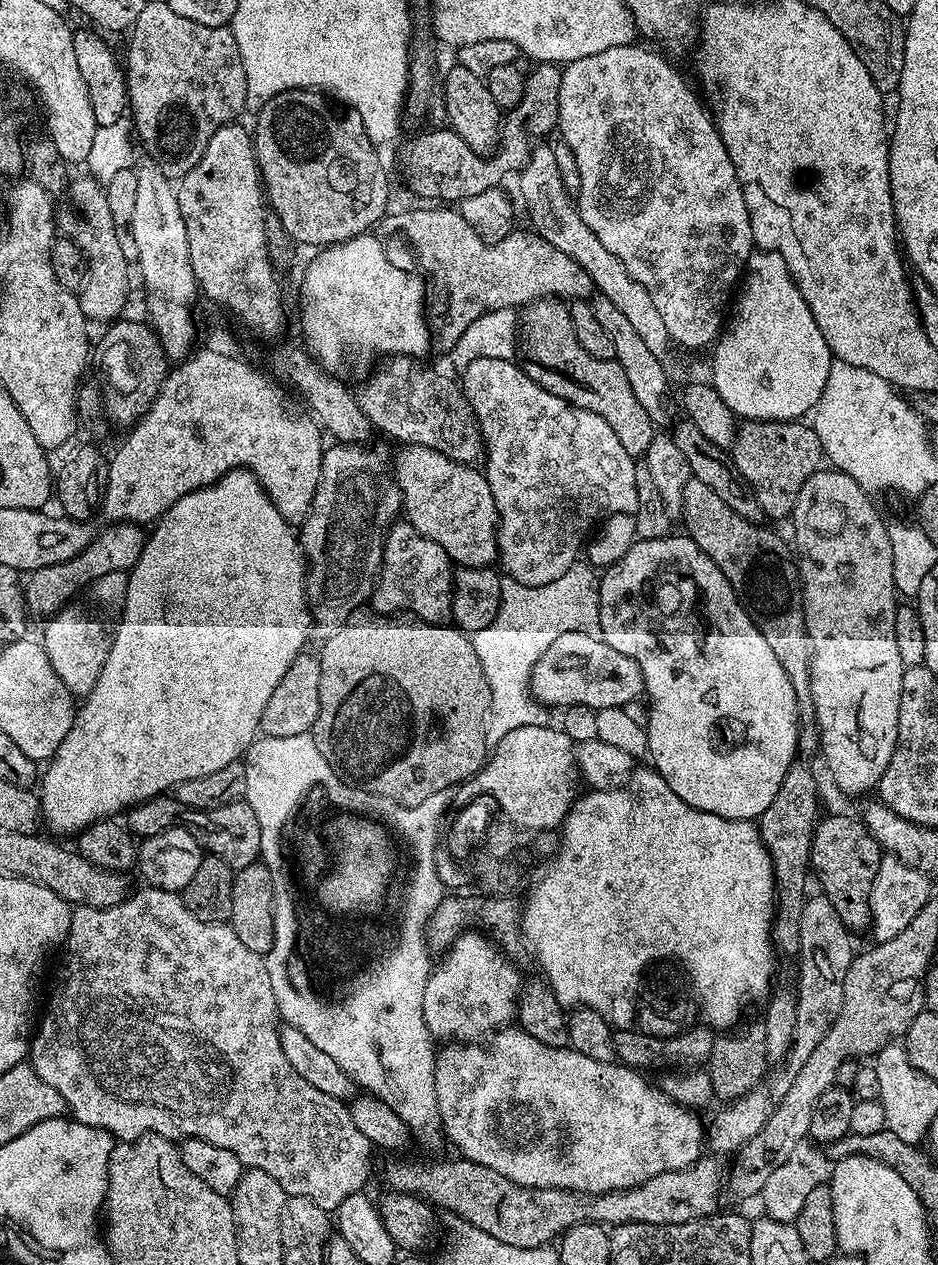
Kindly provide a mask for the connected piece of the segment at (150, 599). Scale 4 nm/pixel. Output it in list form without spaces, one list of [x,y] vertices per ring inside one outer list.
[[[233,470],[214,484],[194,490],[183,496],[170,510],[166,510],[159,520],[155,521],[152,534],[147,537],[141,556],[127,573],[128,585],[124,591],[124,599],[120,612],[120,625],[111,637],[108,646],[108,657],[102,666],[102,674],[89,696],[83,697],[76,714],[76,724],[62,738],[62,746],[47,761],[42,779],[38,784],[40,810],[43,823],[48,824],[47,831],[57,837],[79,834],[89,828],[97,820],[116,818],[127,813],[128,809],[146,802],[155,796],[171,793],[182,782],[190,782],[190,778],[202,778],[202,774],[214,774],[214,770],[222,770],[222,766],[230,766],[241,759],[243,753],[258,738],[262,710],[266,710],[266,702],[270,702],[270,694],[278,690],[286,670],[294,658],[309,647],[308,635],[314,632],[312,611],[308,609],[308,590],[306,587],[306,557],[300,549],[300,541],[293,525],[278,514],[260,485],[260,479],[247,470]]]

